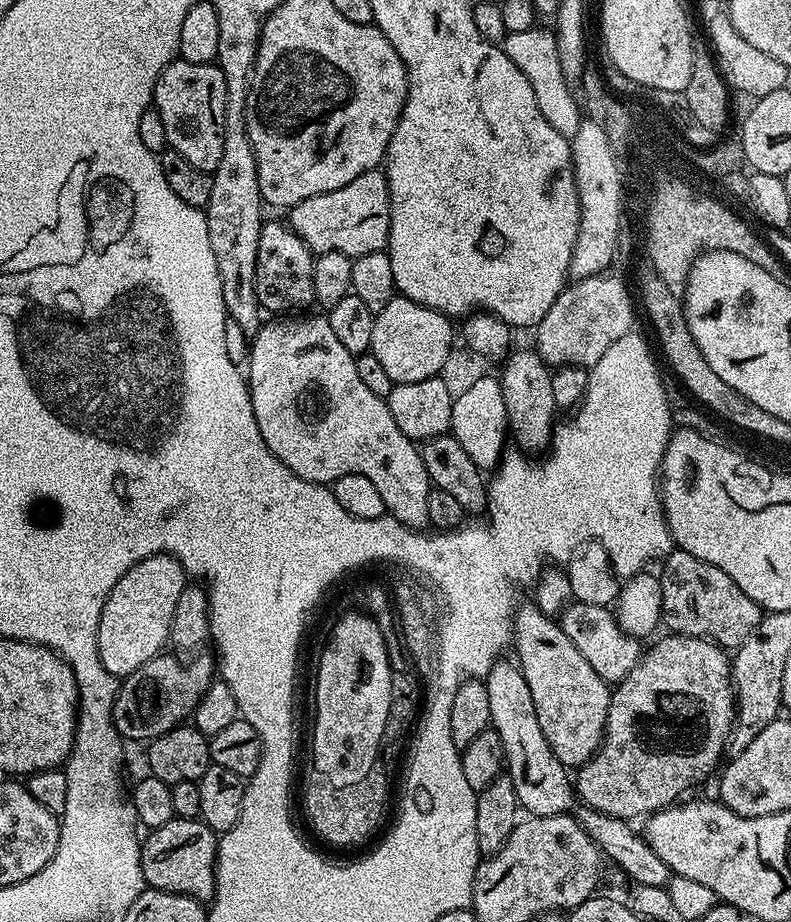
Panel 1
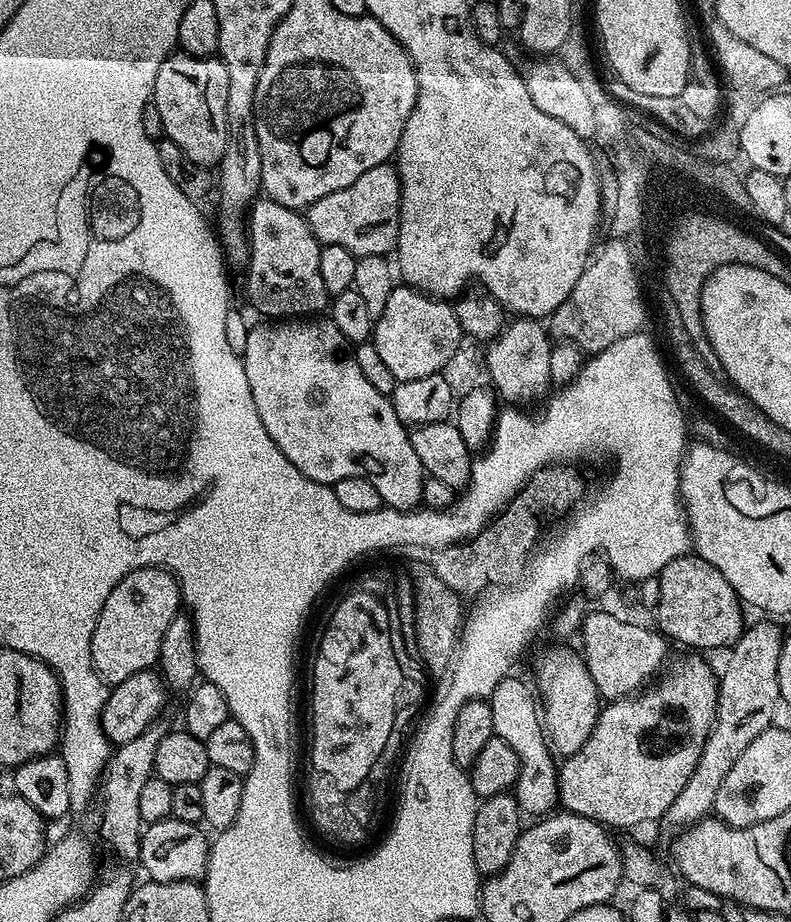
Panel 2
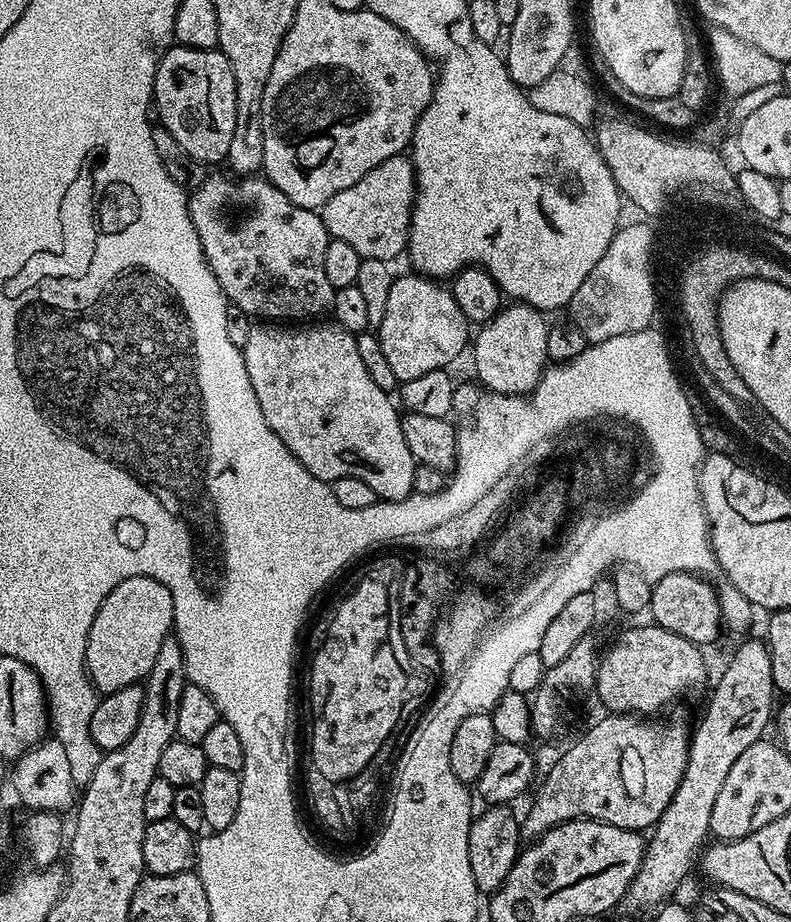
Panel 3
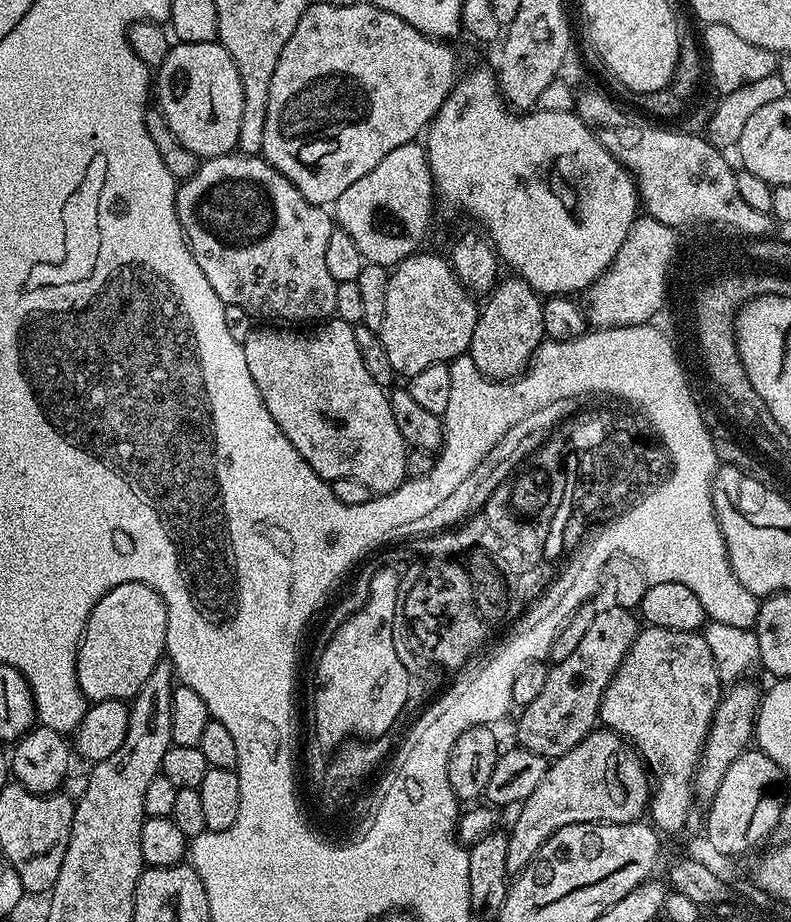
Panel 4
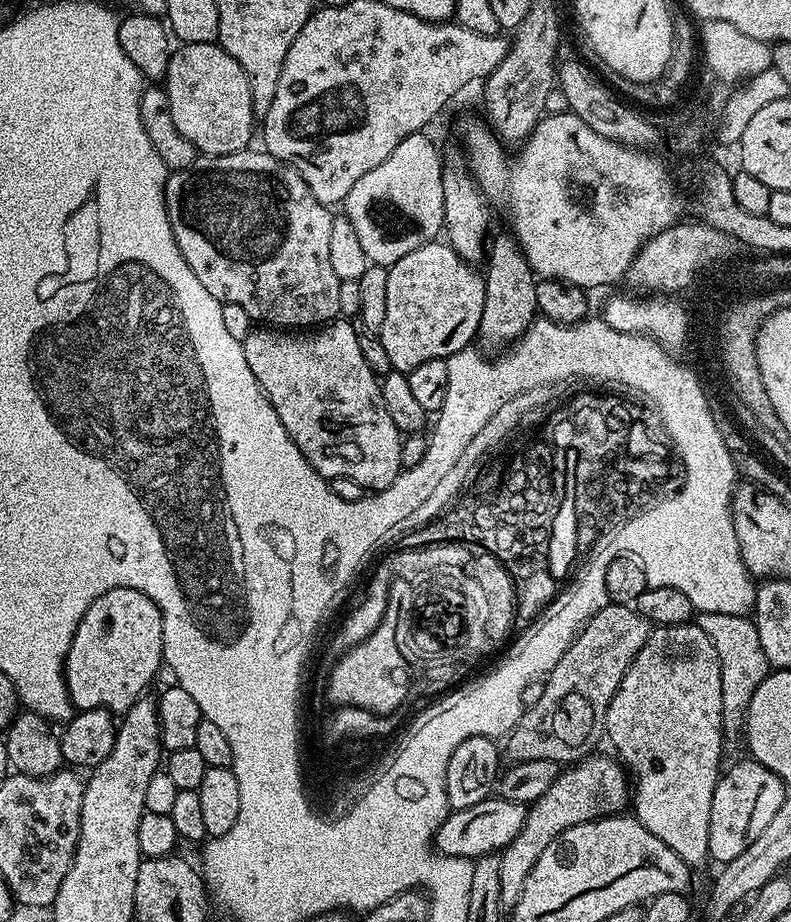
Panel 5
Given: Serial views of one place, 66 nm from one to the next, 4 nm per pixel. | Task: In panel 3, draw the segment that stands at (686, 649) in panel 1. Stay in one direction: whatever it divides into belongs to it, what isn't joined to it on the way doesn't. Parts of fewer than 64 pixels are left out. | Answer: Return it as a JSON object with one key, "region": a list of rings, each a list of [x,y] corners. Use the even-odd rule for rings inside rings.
{"region":[[[604,714],[597,724],[592,724],[556,761],[552,764],[552,769],[543,776],[539,781],[538,787],[535,789],[536,797],[532,800],[532,805],[528,808],[528,813],[522,816],[520,820],[520,834],[525,841],[531,842],[542,834],[546,834],[554,826],[565,824],[568,820],[600,820],[603,824],[610,826],[618,826],[619,828],[631,828],[633,830],[648,830],[660,821],[660,815],[666,810],[666,806],[670,806],[670,798],[674,798],[674,794],[678,790],[678,786],[682,782],[682,774],[686,770],[686,762],[688,761],[688,741],[690,739],[690,728],[687,728],[680,720],[668,720],[665,724],[655,724],[655,719],[641,718],[636,714]]]}

